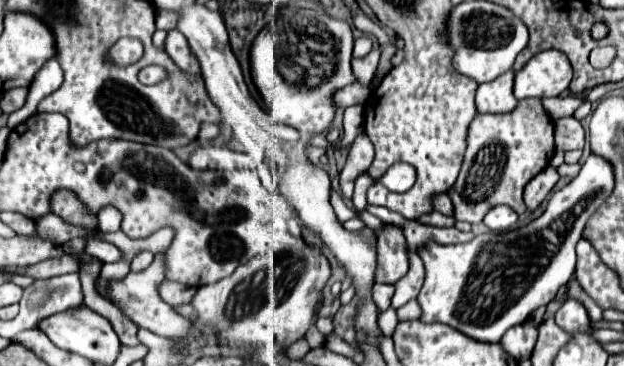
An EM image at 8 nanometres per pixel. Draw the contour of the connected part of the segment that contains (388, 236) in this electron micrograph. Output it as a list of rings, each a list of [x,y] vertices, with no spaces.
[[[387,225],[377,235],[377,271],[375,283],[397,283],[409,269],[407,247],[403,239],[403,231],[395,225]]]

